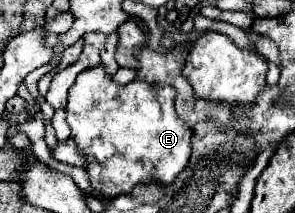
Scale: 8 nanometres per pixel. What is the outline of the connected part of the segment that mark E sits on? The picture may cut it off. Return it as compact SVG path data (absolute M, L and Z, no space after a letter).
M100 63L82 71L76 83L68 91L68 125L72 129L72 139L88 155L88 175L96 191L106 197L118 197L120 193L130 193L136 183L172 183L176 175L190 161L190 125L180 121L174 109L176 89L170 85L152 87L144 81L132 81L128 85L118 85L112 75L108 75L106 65Z

